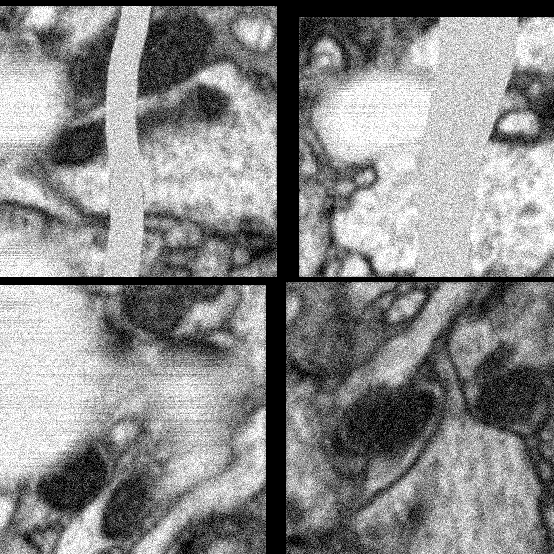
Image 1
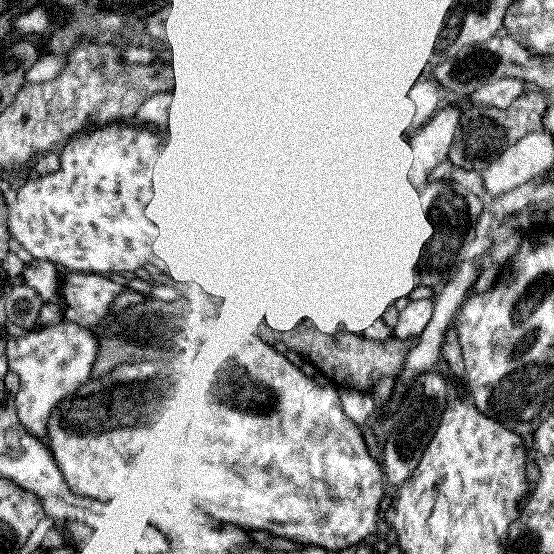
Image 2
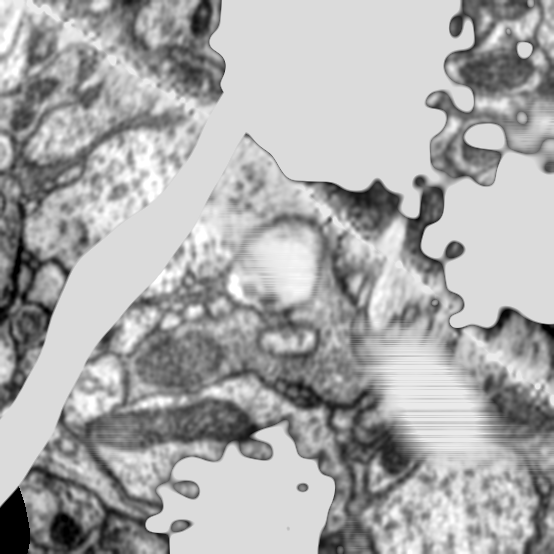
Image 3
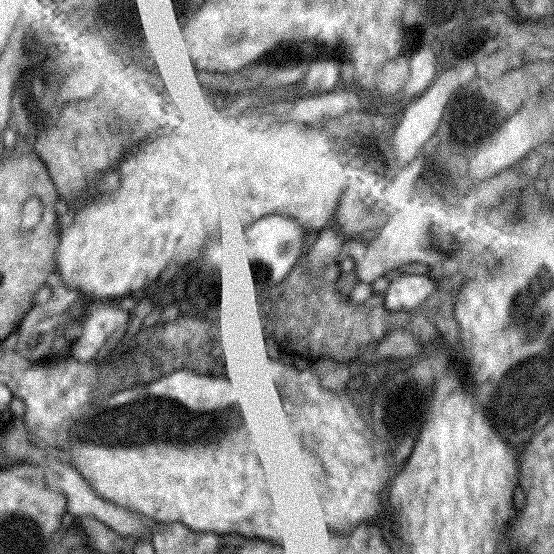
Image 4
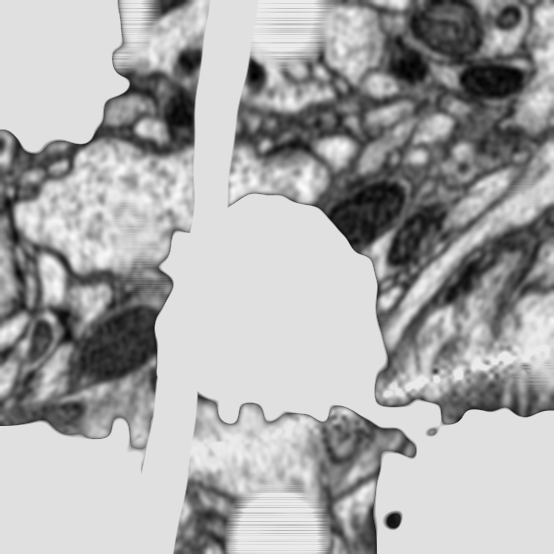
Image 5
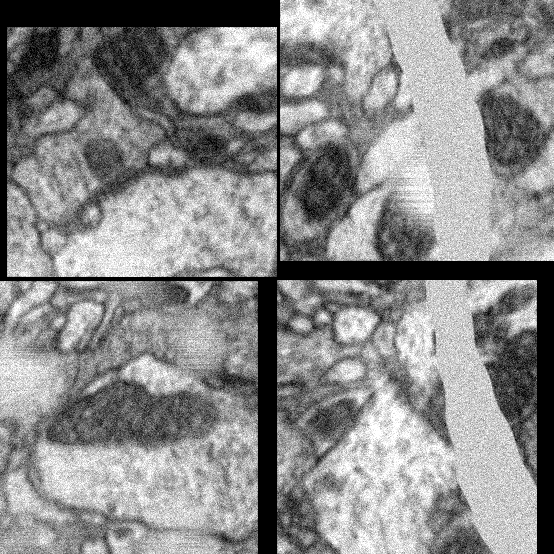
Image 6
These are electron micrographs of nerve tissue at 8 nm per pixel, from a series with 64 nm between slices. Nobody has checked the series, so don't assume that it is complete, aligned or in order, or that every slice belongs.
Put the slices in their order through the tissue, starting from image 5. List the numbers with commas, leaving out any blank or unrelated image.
5, 1, 3, 2, 4, 6

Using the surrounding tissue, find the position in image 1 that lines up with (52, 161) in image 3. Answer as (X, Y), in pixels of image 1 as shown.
(344, 164)

